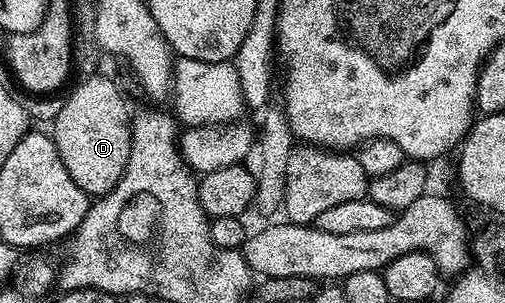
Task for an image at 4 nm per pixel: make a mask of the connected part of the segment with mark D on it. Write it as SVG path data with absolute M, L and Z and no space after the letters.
M88 77L92 78L86 79L57 112L50 138L76 187L85 196L103 196L110 193L124 175L132 127L128 106L119 90L106 78Z

